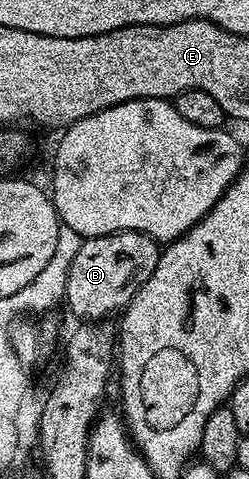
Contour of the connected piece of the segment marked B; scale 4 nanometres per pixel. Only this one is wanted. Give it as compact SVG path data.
M116 232L82 239L79 254L75 254L75 262L71 262L71 270L67 274L64 303L69 304L81 322L116 317L124 312L131 298L135 298L139 286L151 278L158 255L158 241L142 232Z

